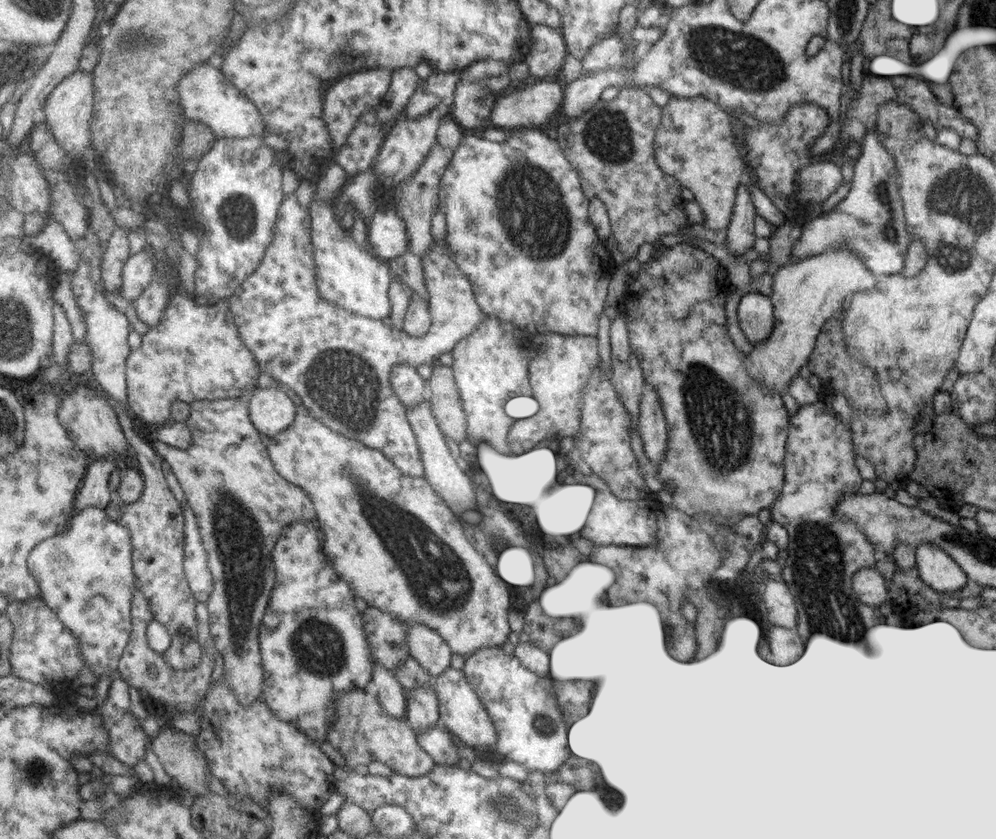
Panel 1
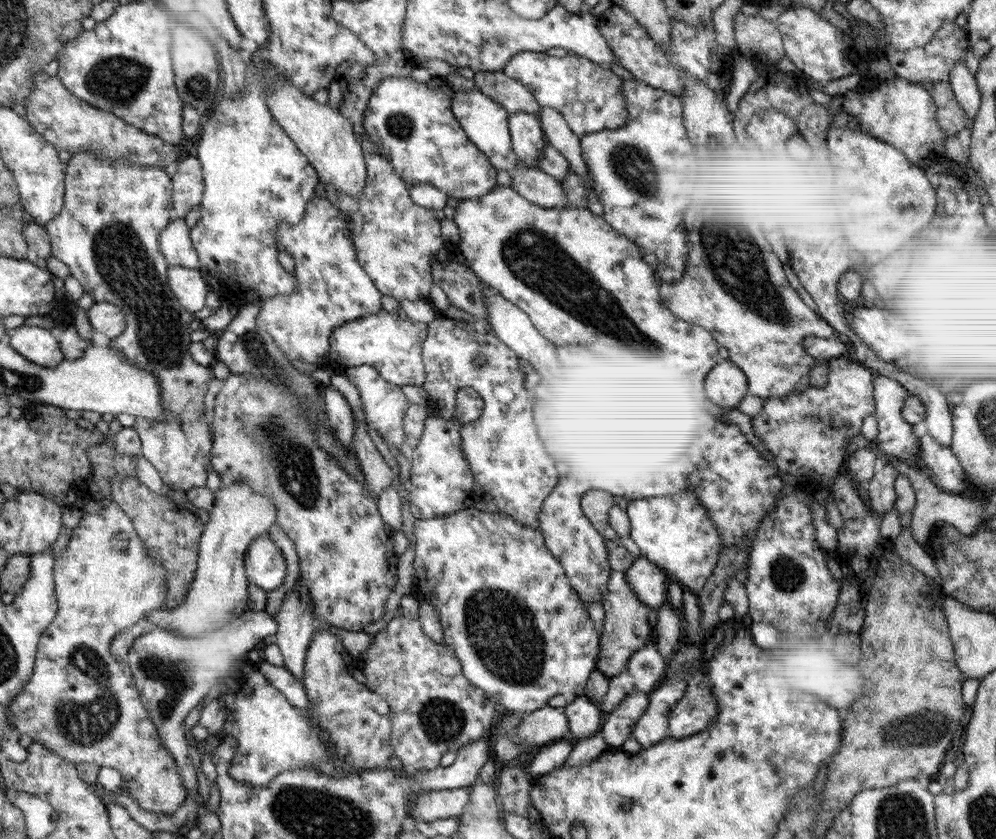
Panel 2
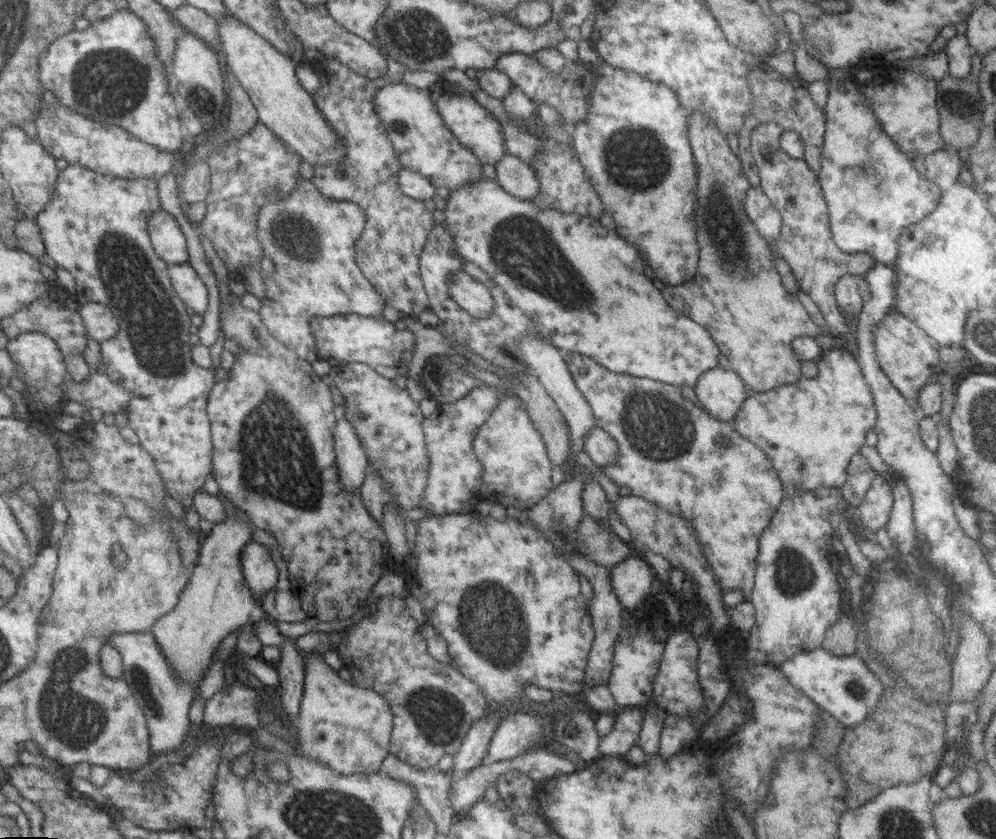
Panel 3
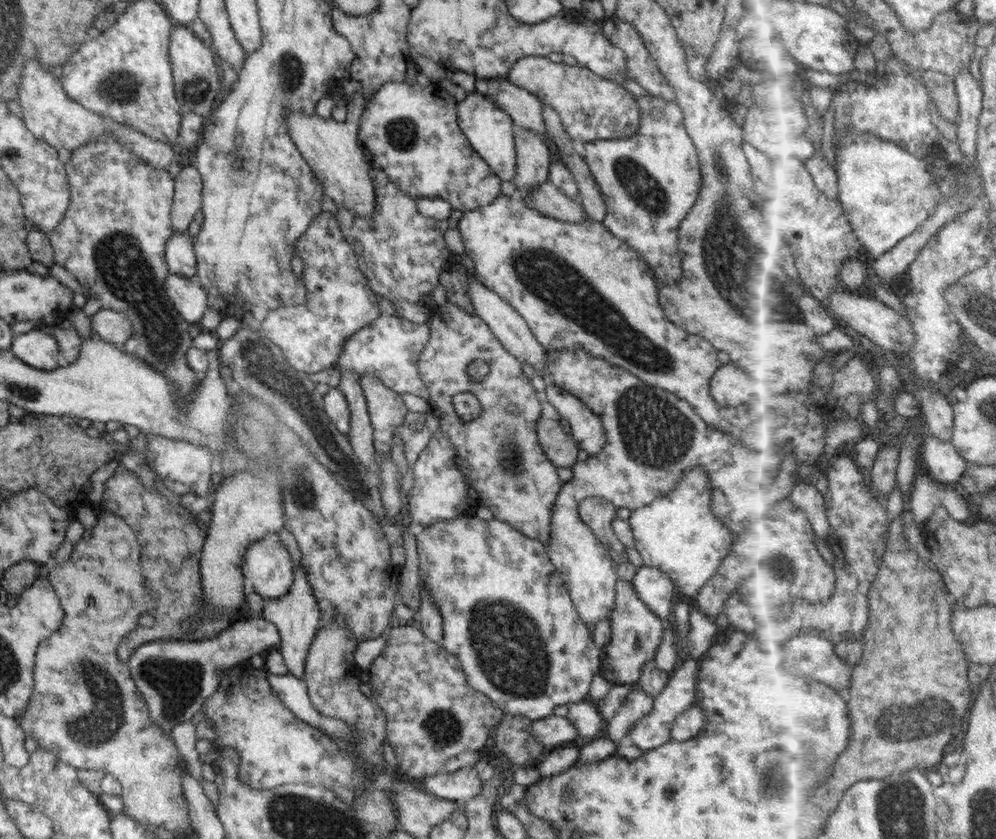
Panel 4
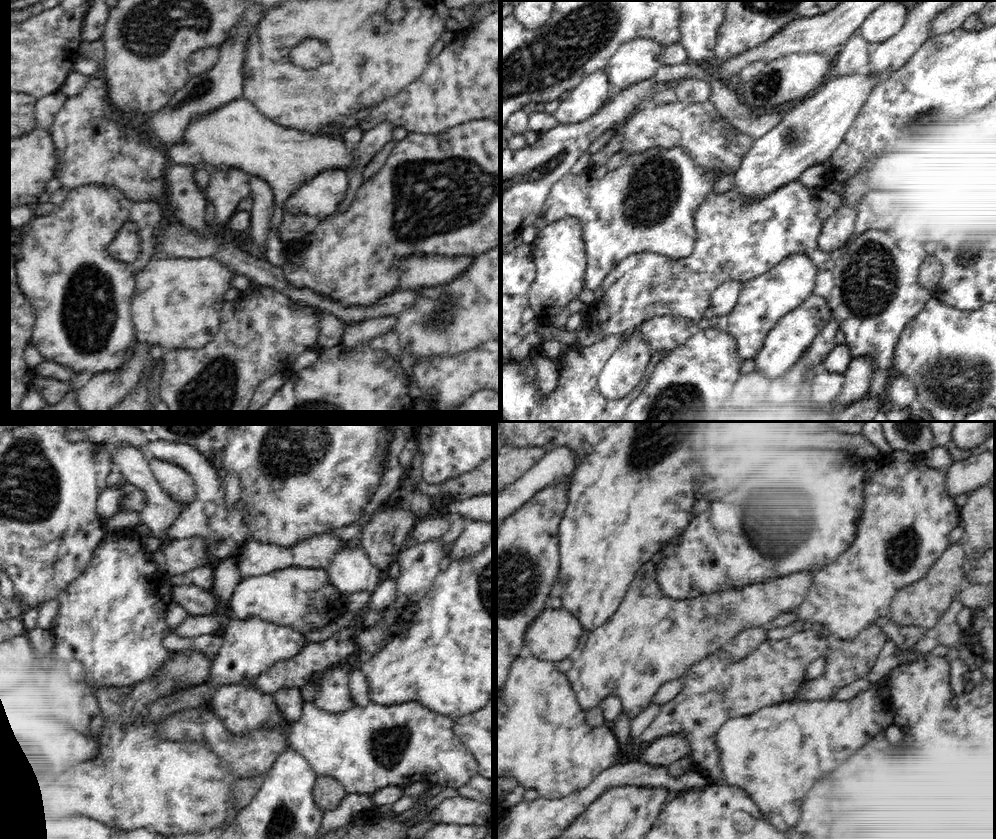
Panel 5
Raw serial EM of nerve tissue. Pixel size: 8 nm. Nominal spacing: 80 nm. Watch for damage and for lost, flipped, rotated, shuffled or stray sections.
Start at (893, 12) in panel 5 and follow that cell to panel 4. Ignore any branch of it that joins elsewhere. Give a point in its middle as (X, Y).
(182, 0)

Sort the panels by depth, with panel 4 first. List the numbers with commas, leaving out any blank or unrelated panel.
4, 2, 1, 3, 5

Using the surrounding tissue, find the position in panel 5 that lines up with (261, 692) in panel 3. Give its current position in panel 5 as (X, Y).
(202, 218)

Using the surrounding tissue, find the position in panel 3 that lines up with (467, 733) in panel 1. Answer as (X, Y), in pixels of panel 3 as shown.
(473, 106)

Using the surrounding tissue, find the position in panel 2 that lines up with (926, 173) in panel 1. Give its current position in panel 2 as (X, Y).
(120, 737)

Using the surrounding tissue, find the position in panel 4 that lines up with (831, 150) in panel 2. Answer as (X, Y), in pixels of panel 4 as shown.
(831, 142)

